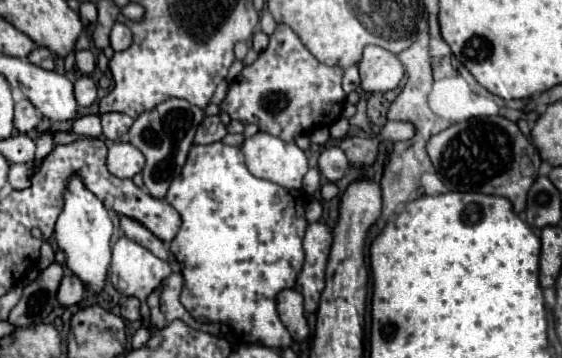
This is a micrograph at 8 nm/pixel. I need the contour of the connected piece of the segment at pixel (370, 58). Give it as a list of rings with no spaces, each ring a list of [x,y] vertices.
[[[367,46],[357,64],[361,88],[365,92],[387,92],[399,86],[403,78],[403,64],[385,48]]]

